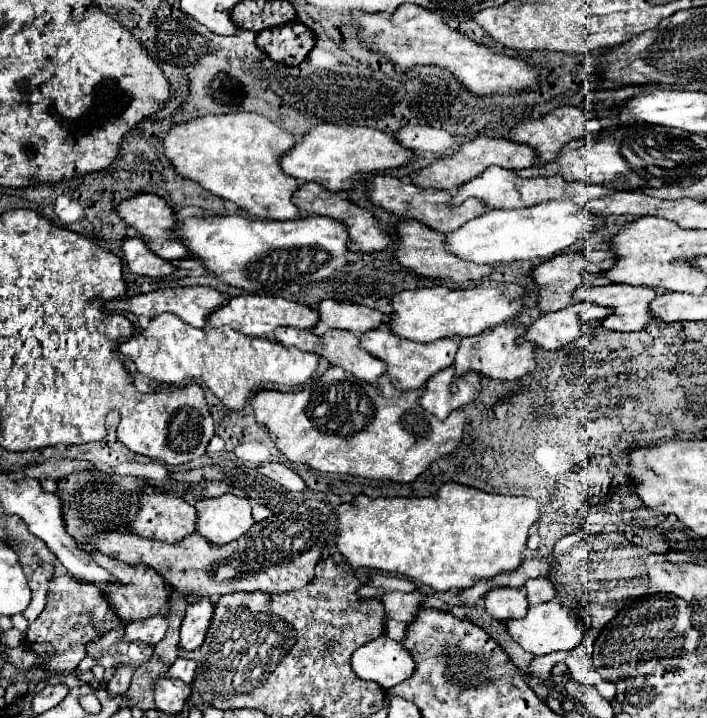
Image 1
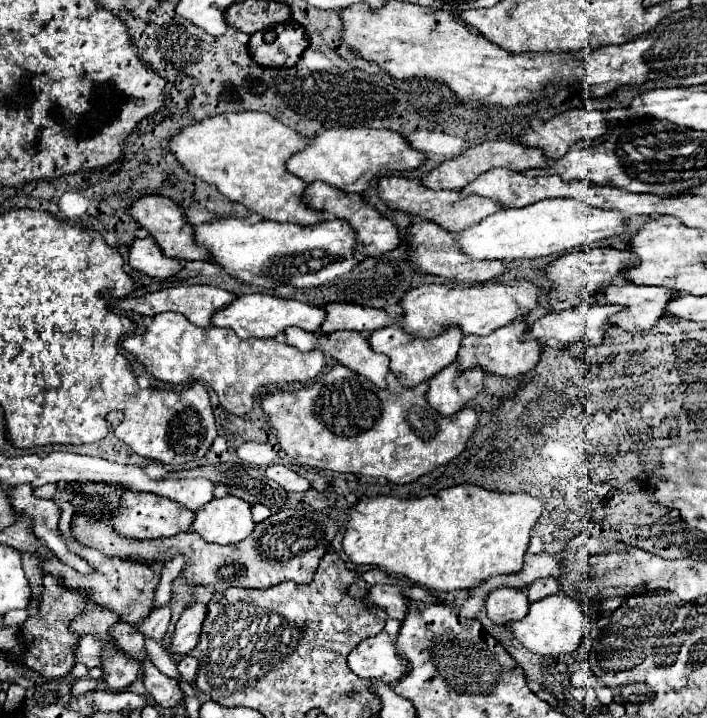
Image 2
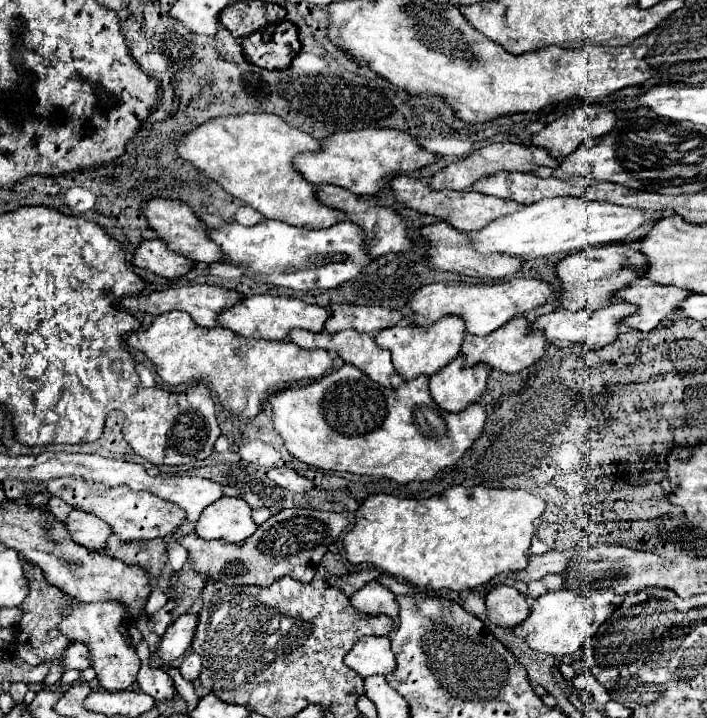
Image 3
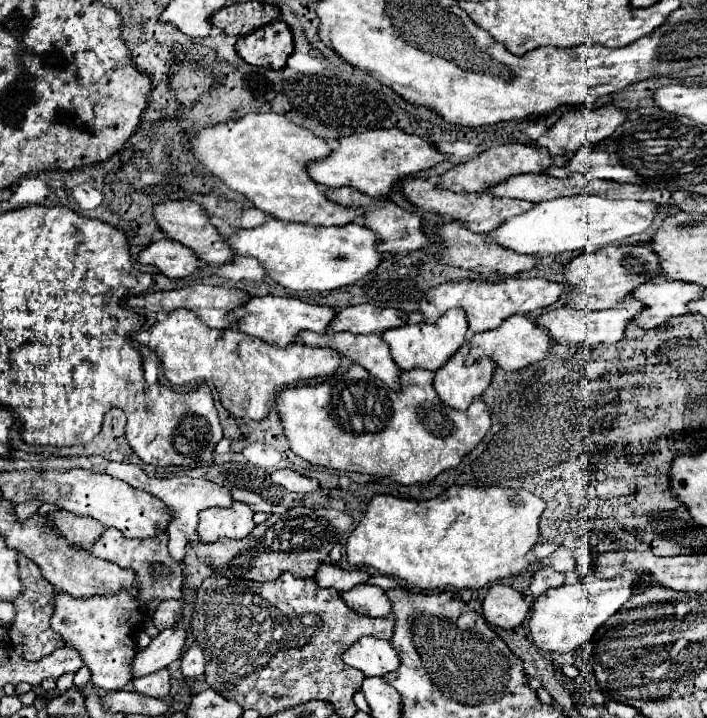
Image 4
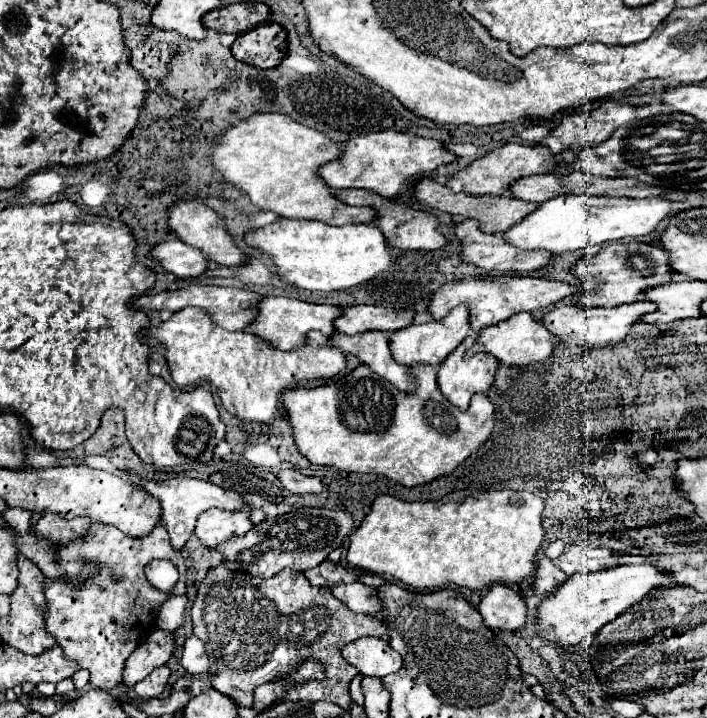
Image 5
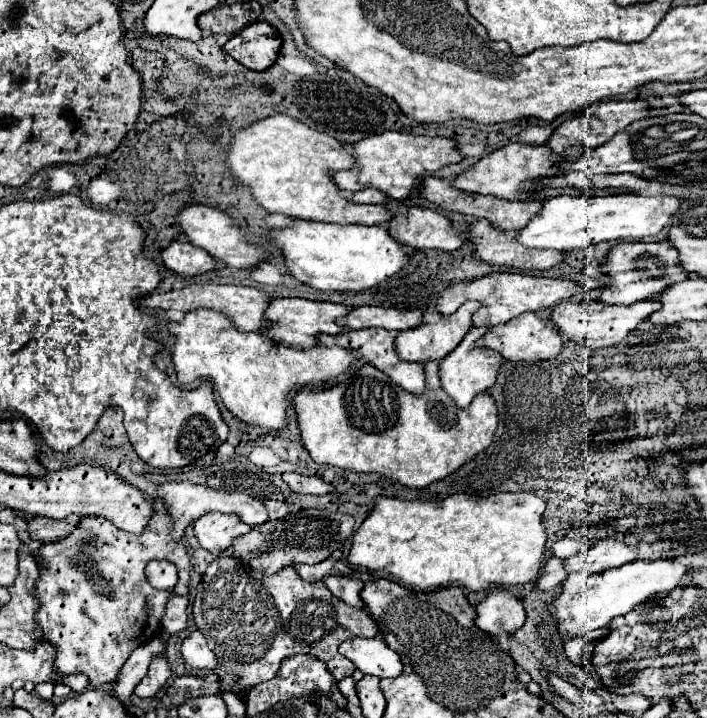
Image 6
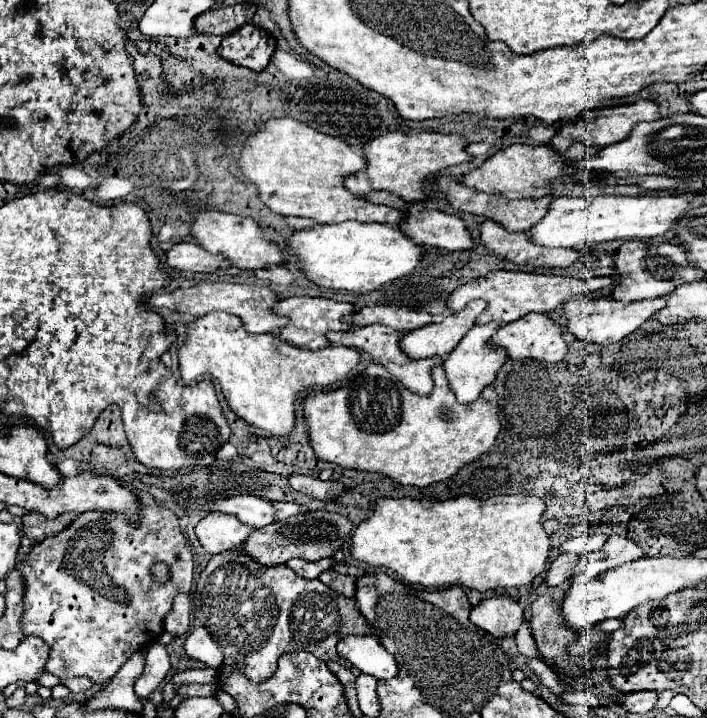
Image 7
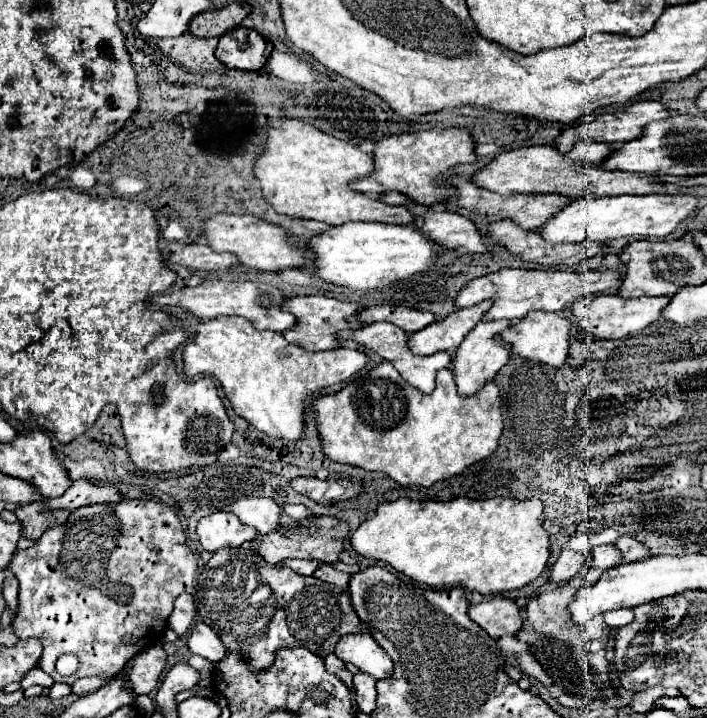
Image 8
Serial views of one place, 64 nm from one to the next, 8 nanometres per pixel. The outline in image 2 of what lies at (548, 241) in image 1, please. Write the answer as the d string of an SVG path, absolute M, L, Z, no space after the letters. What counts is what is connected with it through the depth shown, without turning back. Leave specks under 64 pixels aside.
M550 198L536 204L524 206L520 210L500 210L484 218L472 228L464 228L456 234L456 244L460 250L474 260L522 260L522 258L542 258L552 254L564 254L578 246L622 234L626 228L622 224L622 214L618 210L600 210L586 206L570 198Z

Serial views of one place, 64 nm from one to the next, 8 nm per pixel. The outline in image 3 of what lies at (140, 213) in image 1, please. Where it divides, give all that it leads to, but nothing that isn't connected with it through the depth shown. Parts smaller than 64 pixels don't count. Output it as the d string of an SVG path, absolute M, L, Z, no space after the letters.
M154 198L150 202L144 202L140 206L140 210L146 216L148 226L158 234L160 240L166 242L168 250L184 254L186 258L190 258L194 262L220 262L222 260L220 248L212 240L206 238L206 226L198 220L198 216L192 212L192 208L186 202Z

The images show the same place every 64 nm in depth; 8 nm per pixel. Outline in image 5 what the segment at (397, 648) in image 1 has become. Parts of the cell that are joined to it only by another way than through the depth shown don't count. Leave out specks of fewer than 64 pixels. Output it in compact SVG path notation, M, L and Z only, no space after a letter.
M358 638L342 648L342 656L364 676L384 678L402 668L402 656L384 638Z

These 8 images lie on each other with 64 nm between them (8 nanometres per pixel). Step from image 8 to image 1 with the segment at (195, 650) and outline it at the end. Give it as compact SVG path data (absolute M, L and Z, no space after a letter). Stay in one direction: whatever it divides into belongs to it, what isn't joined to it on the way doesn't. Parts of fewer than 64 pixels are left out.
M177 658L164 676L166 678L180 678L180 680L184 680L184 682L190 684L194 680L194 668L196 668L194 660Z

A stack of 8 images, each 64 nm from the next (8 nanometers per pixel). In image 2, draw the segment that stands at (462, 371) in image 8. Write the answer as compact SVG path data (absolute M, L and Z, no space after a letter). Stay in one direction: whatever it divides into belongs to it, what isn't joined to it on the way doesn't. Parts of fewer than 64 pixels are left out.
M450 364L446 366L444 370L440 370L436 376L432 376L428 380L428 392L426 392L426 400L428 404L440 412L442 416L452 416L456 414L458 410L462 410L480 390L484 388L484 372L482 368L470 368L466 372L460 372L458 370L458 364Z

